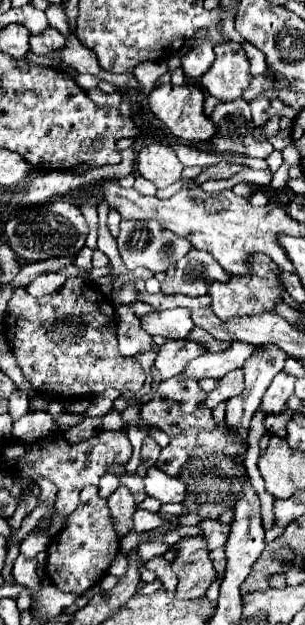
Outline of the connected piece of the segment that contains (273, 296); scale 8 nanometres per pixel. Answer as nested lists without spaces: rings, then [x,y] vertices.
[[[257,253],[257,257],[249,259],[249,273],[247,275],[231,275],[229,281],[225,283],[211,283],[209,287],[209,297],[211,297],[211,307],[215,311],[215,315],[221,321],[227,321],[229,317],[235,315],[255,315],[255,313],[273,313],[275,303],[281,301],[281,291],[283,285],[279,281],[279,267],[269,259],[269,257],[261,257]]]

